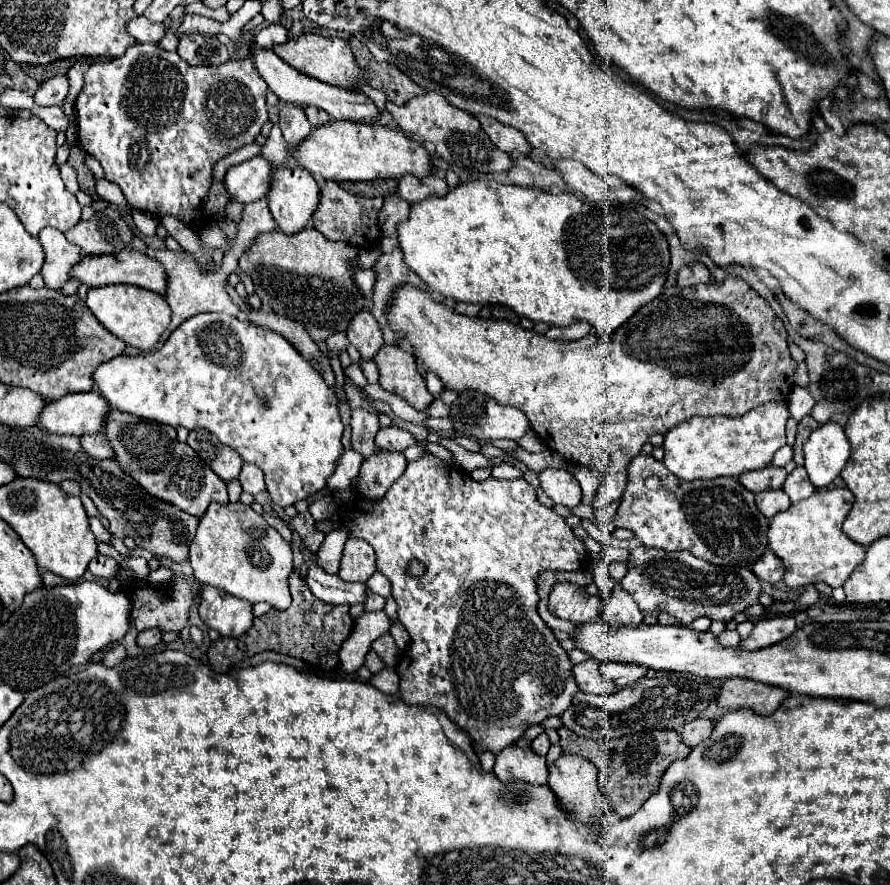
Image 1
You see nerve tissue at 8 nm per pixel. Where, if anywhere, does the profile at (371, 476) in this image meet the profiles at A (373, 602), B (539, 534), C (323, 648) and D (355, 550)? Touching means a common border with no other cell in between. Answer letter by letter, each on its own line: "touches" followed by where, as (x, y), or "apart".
A: apart
B: touches (387, 490)
C: apart
D: apart

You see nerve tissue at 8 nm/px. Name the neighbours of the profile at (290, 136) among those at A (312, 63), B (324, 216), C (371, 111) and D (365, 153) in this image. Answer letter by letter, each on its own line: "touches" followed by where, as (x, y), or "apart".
A: apart
B: apart
C: touches (293, 103)
D: touches (303, 140)

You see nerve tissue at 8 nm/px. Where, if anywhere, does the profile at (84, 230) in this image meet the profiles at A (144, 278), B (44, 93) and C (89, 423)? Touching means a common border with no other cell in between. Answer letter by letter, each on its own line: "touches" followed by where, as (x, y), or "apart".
A: touches (105, 253)
B: apart
C: apart

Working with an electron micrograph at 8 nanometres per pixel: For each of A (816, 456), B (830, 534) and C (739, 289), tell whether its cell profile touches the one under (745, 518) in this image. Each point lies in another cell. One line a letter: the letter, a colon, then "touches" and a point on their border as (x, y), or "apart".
A: apart
B: touches (768, 535)
C: touches (627, 474)

